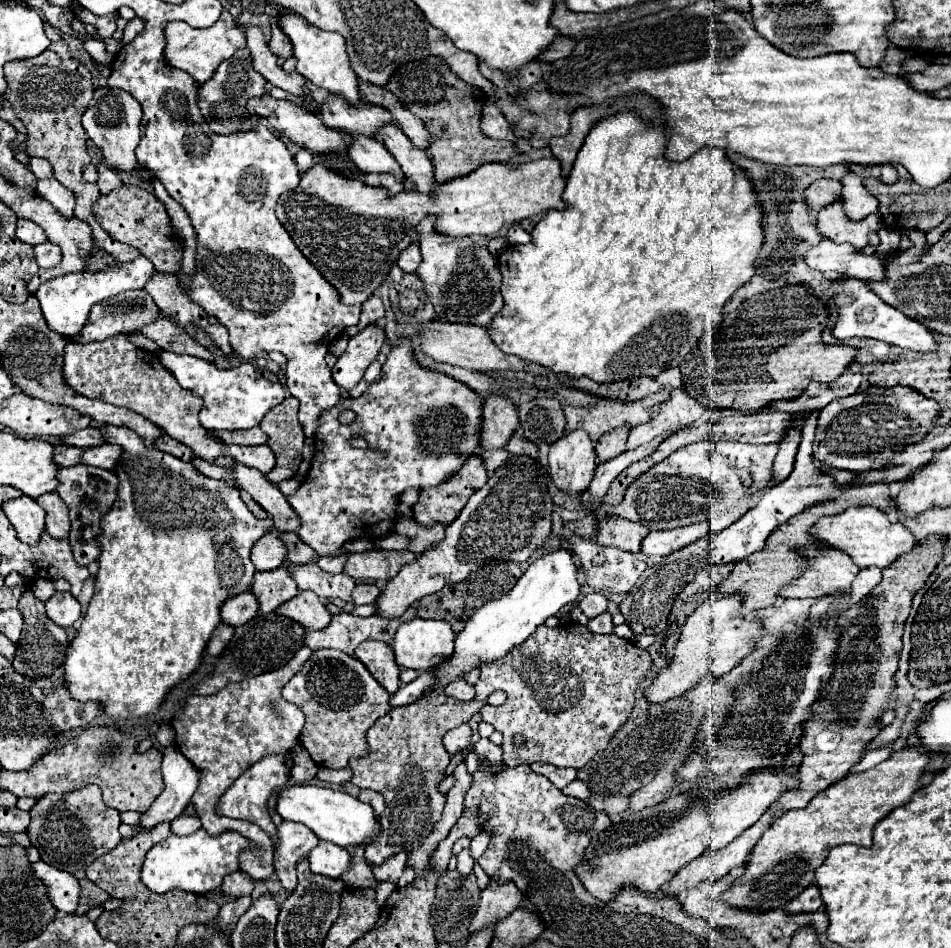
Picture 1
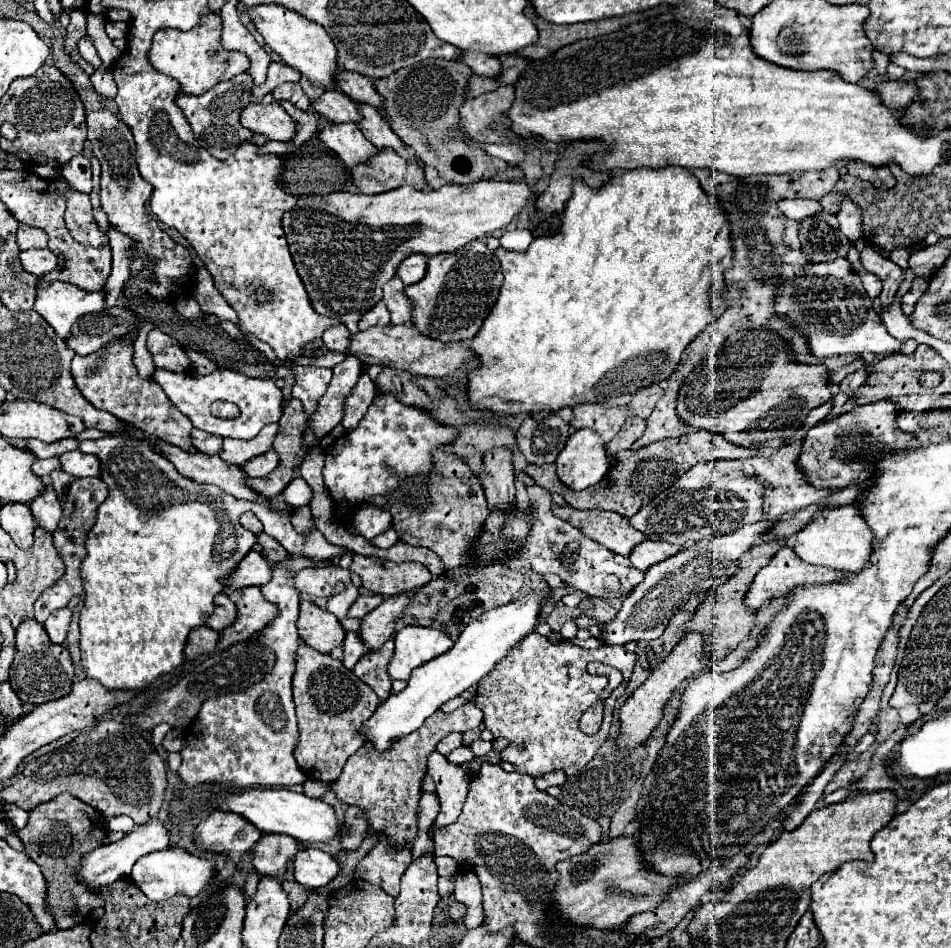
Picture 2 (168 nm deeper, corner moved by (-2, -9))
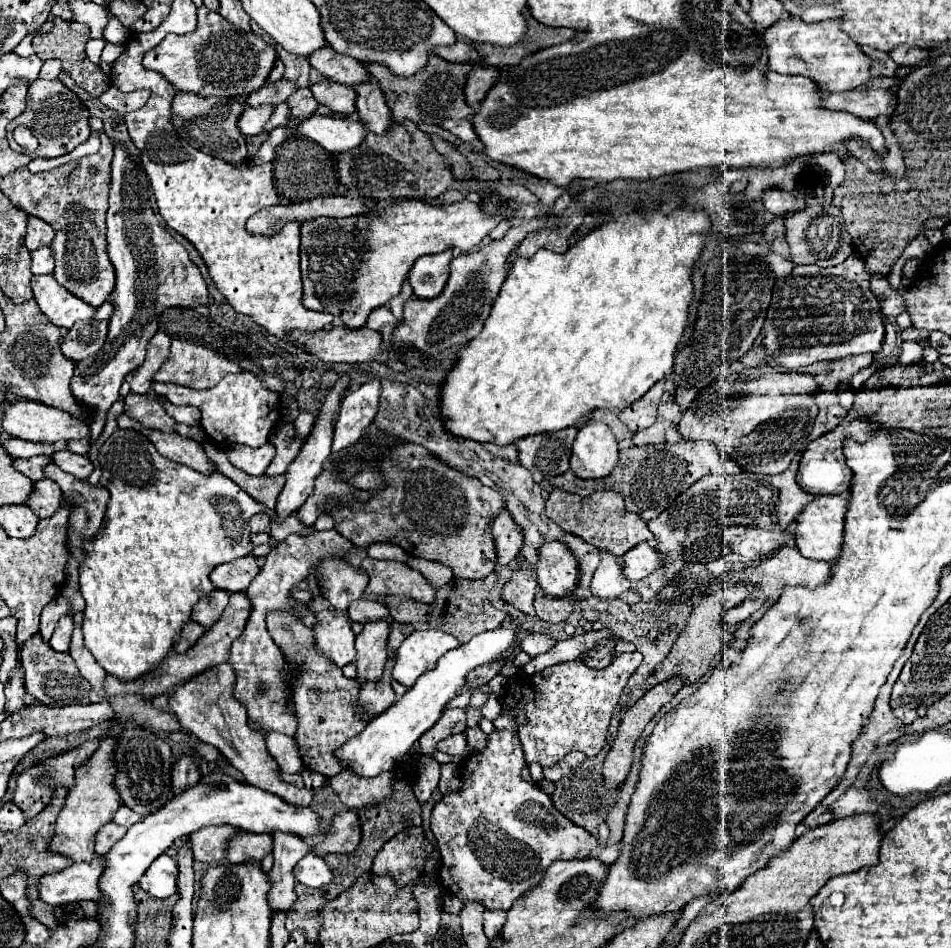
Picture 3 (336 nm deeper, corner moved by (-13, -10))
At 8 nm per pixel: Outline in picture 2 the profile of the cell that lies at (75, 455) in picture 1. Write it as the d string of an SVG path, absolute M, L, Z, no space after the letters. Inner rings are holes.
M50 457L50 459L38 459L38 461L34 461L34 465L32 465L32 473L34 473L36 477L40 477L42 481L46 481L48 475L50 475L54 469L60 469L56 457Z

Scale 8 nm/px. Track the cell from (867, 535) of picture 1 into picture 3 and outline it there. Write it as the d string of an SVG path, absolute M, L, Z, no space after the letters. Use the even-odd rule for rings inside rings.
M819 496L815 502L811 502L795 520L795 528L793 528L795 542L801 554L811 560L823 560L835 564L835 560L841 556L843 550L845 514L847 514L847 502L843 502L839 496Z

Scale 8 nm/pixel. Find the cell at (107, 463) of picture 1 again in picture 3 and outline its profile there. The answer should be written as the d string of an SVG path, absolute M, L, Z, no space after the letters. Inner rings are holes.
M61 450L61 452L53 454L51 458L53 458L53 464L57 464L61 470L77 476L79 480L87 480L93 472L93 464L85 454L81 456L81 454L69 452L69 450Z

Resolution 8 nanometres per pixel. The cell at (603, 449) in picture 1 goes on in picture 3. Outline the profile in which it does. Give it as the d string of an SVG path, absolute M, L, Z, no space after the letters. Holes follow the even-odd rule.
M657 382L657 386L653 386L653 390L649 390L649 394L645 394L645 398L639 398L637 402L633 402L631 406L627 406L625 410L619 412L619 420L623 424L627 424L627 428L635 434L643 428L649 428L655 418L657 418L657 404L661 400L663 394L663 382Z

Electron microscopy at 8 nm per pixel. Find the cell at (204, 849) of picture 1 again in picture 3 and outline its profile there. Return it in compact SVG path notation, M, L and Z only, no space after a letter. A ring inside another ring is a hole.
M167 854L153 860L147 872L141 876L139 886L153 898L167 898L177 892L177 862Z

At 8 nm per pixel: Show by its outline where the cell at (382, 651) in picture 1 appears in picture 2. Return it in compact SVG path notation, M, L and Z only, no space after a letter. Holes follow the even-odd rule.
M386 641L384 647L380 651L374 651L374 653L368 653L364 655L356 667L352 669L354 675L364 681L366 685L370 685L370 689L378 695L380 701L386 701L388 695L390 695L390 687L392 687L392 681L386 673L386 665L390 663L390 657L394 653L394 641Z

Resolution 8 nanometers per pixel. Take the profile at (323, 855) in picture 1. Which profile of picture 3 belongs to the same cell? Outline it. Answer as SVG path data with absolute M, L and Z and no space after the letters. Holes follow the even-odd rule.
M309 852L305 854L297 866L293 868L293 874L297 882L309 886L309 888L321 888L333 880L333 868L317 854Z

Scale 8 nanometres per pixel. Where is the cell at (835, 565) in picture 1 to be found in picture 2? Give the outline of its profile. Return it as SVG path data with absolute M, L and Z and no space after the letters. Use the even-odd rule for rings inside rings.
M784 545L772 557L772 561L762 571L758 571L758 575L750 583L750 589L748 589L746 597L744 597L744 605L748 609L758 609L762 605L768 605L770 599L774 599L774 597L786 597L796 585L802 585L802 583L804 585L808 585L808 583L834 583L834 581L842 581L842 579L844 579L844 573L842 571L828 569L828 567L816 567L816 565L804 563L788 545Z

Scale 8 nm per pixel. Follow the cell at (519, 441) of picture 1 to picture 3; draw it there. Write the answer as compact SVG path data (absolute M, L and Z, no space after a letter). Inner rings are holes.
M681 440L677 444L653 444L653 446L631 446L619 452L619 462L607 478L601 480L581 480L571 470L551 478L549 482L565 492L579 496L591 496L595 490L615 490L623 496L629 512L639 514L643 520L659 516L681 492L685 492L693 482L705 474L739 474L737 462L721 458L717 446L705 440Z

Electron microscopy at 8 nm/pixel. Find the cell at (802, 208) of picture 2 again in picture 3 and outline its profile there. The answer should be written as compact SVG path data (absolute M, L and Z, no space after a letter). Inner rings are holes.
M779 188L767 190L765 196L763 196L763 202L765 202L765 208L775 216L785 216L785 214L791 214L793 210L803 210L805 208L803 200L791 196L789 192L783 192Z

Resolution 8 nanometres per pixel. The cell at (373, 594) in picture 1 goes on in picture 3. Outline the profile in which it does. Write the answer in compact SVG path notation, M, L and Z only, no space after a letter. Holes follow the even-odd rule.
M355 600L349 606L349 618L359 624L367 624L379 618L389 618L389 608L383 602L371 600Z

